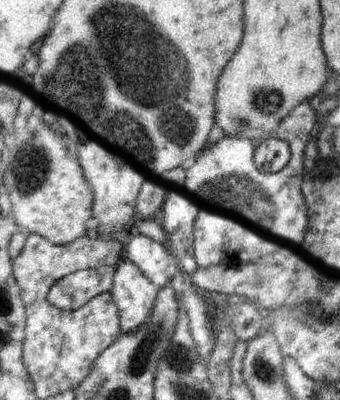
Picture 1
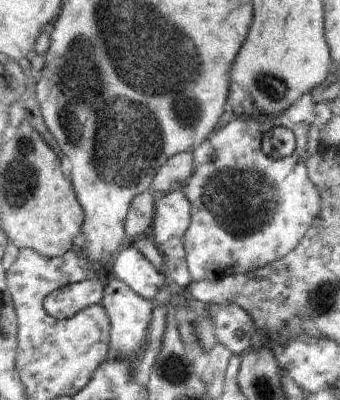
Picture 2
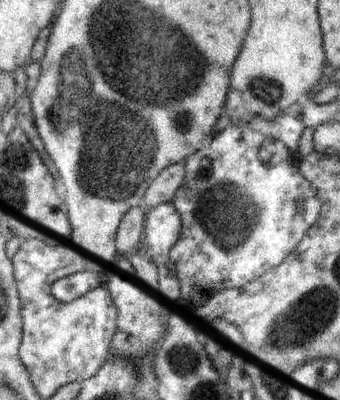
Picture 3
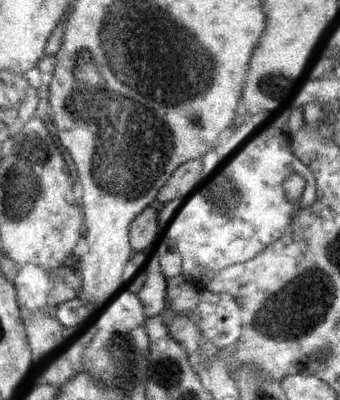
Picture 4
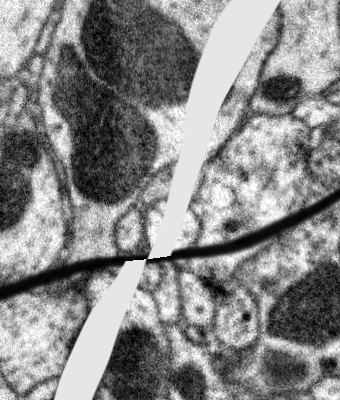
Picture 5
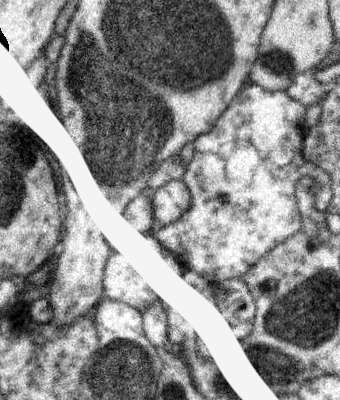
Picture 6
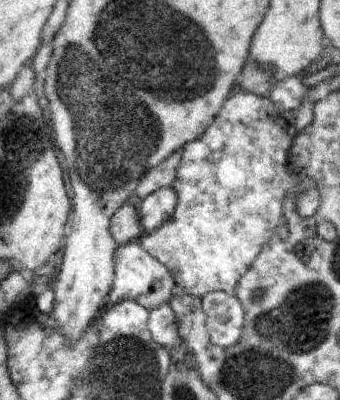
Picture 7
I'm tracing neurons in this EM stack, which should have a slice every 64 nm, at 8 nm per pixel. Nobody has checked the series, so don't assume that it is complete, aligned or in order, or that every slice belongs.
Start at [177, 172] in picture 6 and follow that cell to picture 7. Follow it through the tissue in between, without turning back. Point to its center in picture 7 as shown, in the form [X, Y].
[162, 176]

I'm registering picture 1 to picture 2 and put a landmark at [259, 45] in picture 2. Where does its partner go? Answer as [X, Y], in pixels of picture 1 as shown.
[253, 56]

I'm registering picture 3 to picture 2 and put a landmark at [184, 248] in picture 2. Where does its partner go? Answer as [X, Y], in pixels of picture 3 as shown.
[175, 264]

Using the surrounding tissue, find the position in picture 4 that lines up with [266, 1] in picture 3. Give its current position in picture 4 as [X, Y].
[280, 4]

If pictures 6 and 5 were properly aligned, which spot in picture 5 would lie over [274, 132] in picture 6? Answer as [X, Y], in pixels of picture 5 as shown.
[276, 152]

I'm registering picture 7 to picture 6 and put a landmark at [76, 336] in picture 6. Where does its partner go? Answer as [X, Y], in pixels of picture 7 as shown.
[84, 330]

